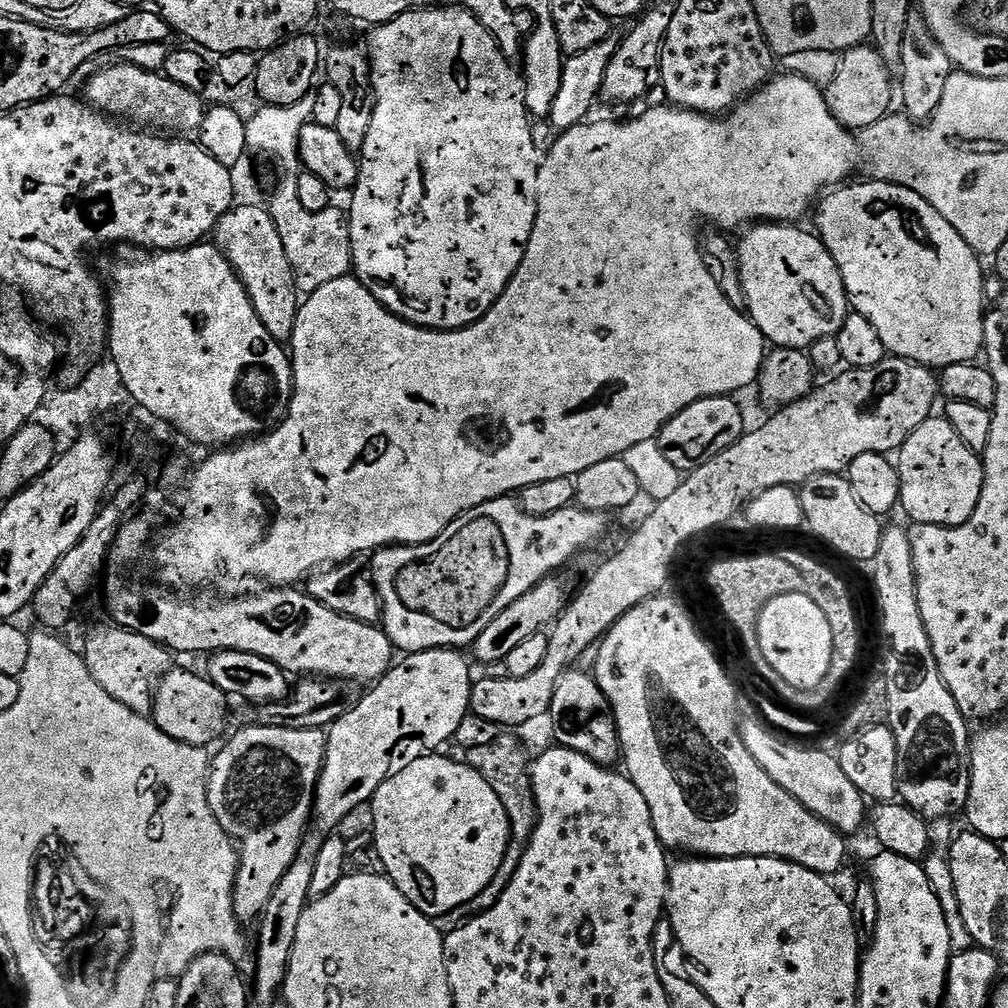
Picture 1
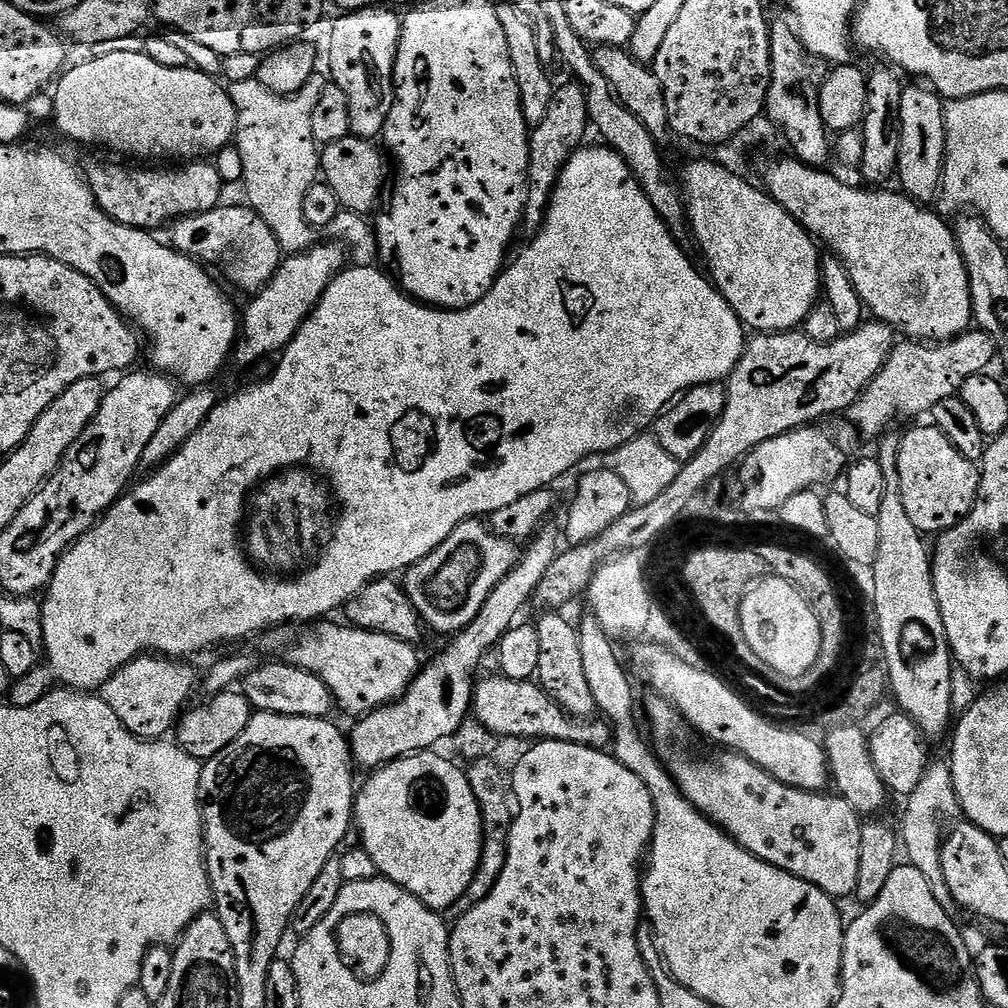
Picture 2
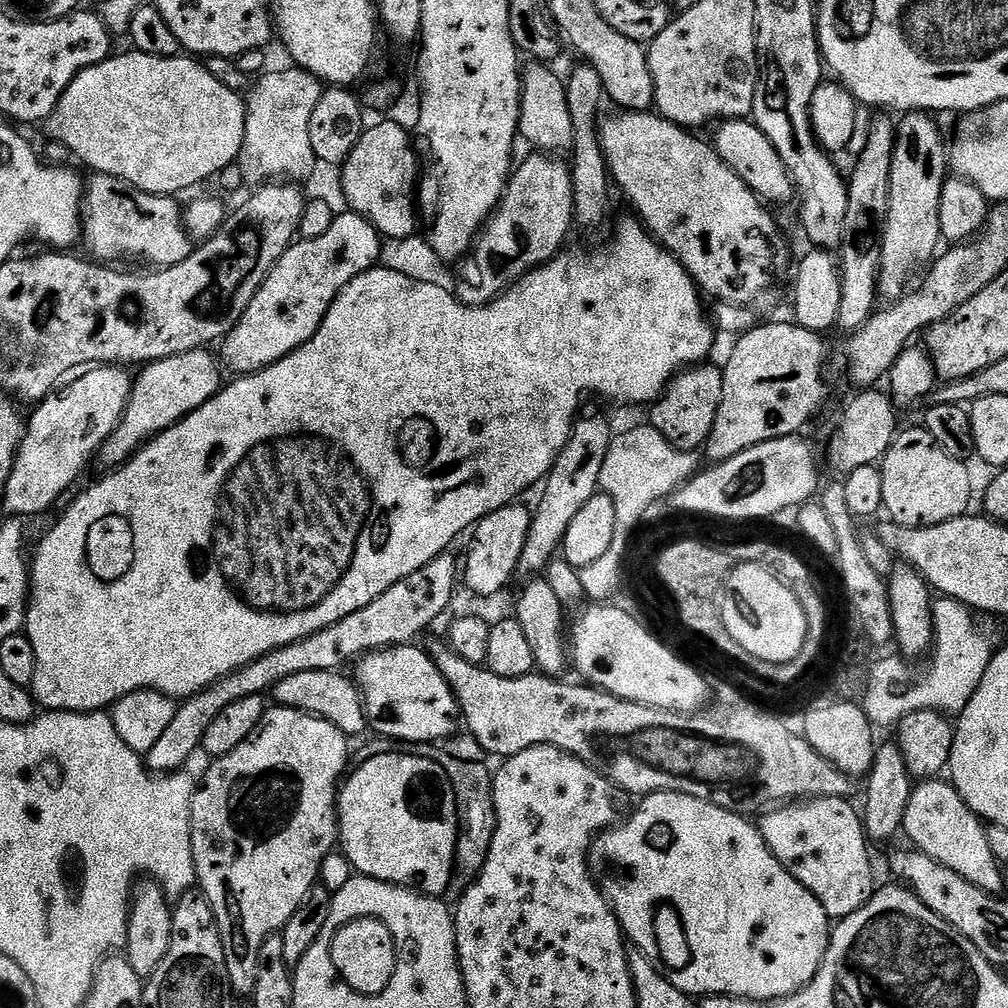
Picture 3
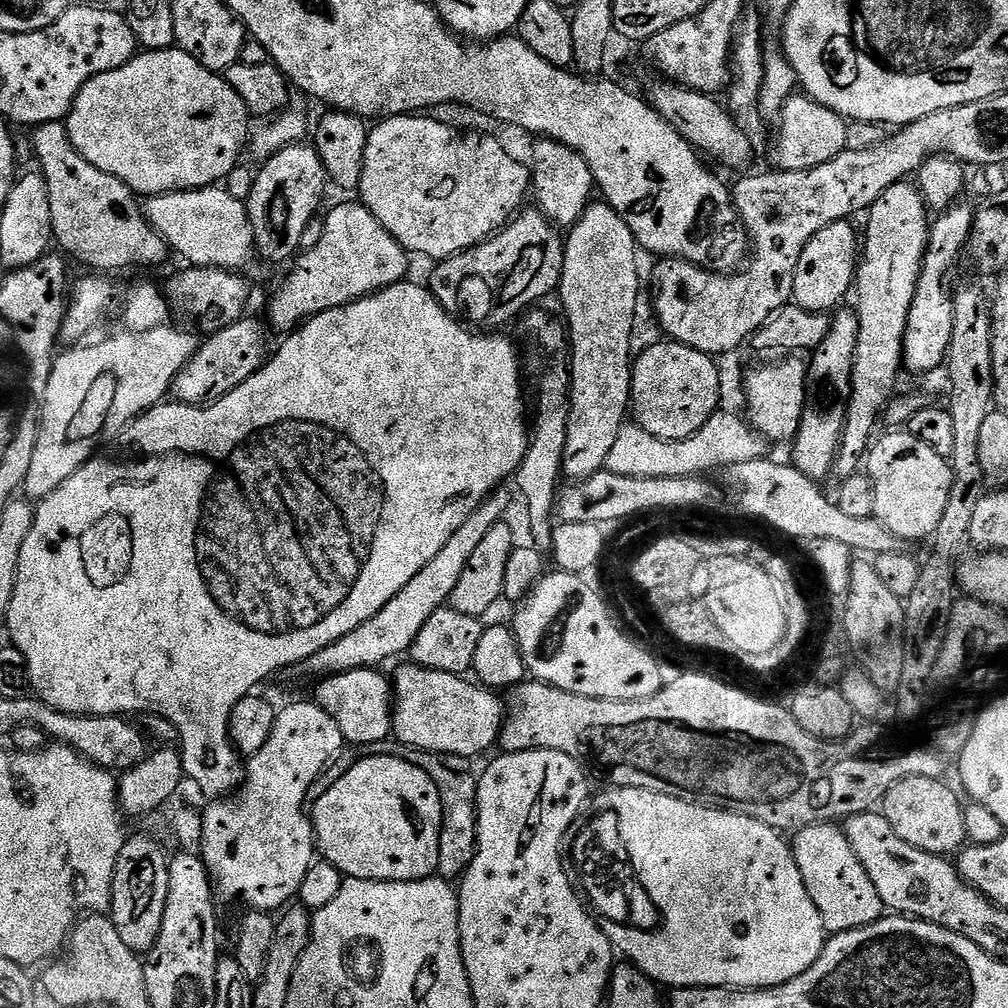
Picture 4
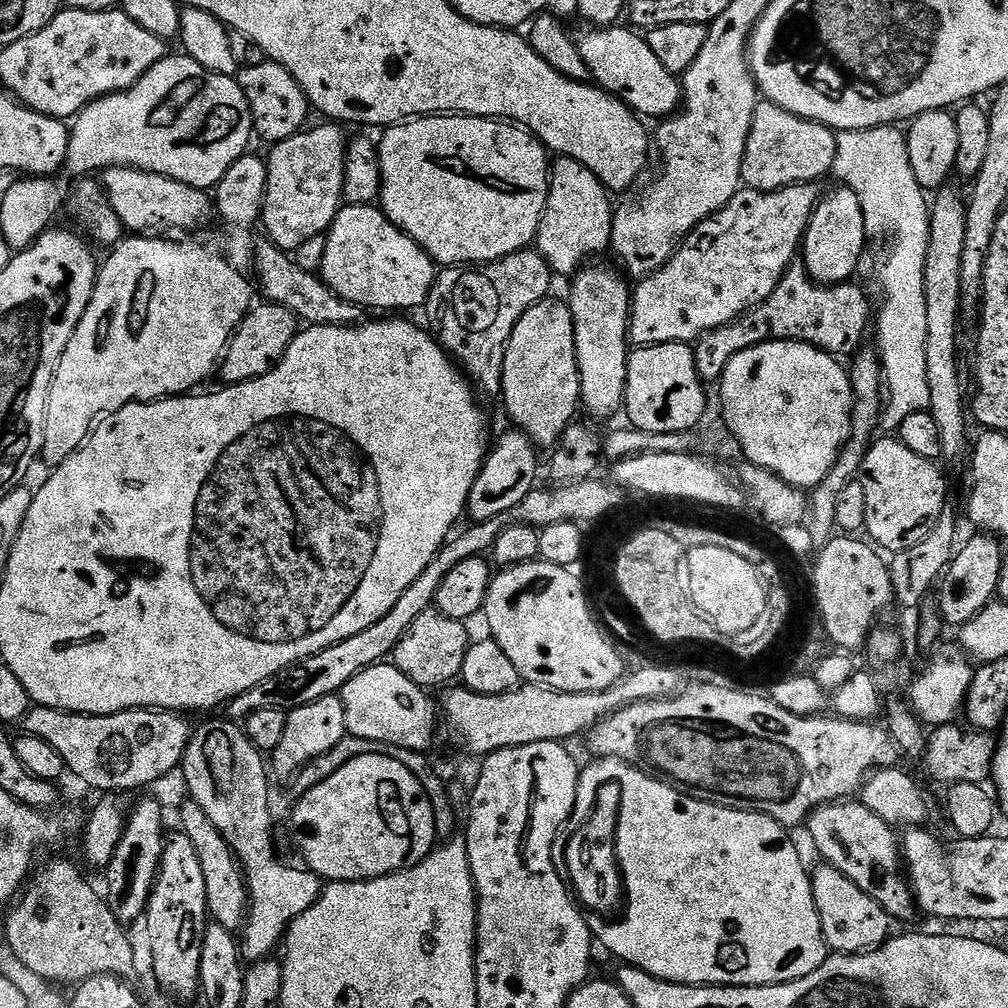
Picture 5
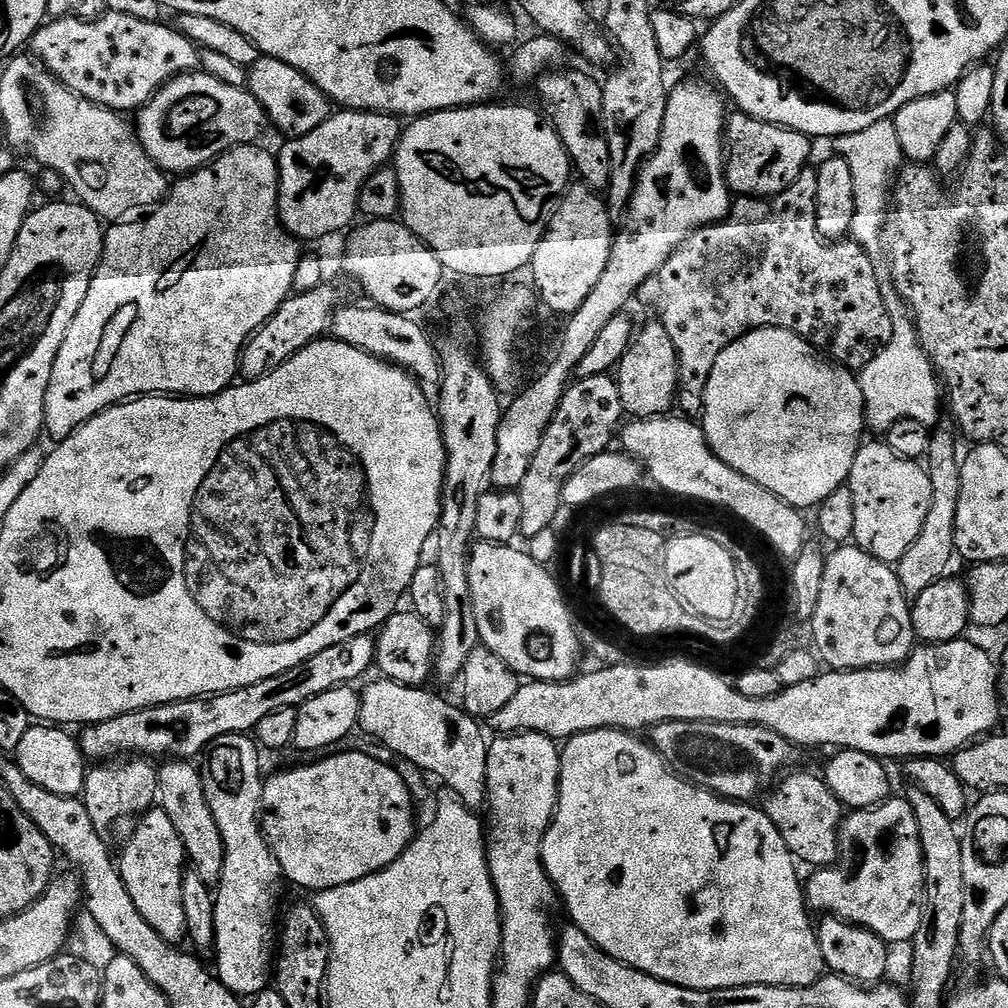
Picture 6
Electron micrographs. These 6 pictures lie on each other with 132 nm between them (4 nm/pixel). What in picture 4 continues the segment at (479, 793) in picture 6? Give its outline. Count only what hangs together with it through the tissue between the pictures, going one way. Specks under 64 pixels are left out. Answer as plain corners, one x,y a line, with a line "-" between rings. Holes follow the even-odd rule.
359,668
343,672
337,676
326,676
319,681
316,688
314,703
342,730
345,741
349,745
359,746
370,742
382,742
393,735
392,706
394,703
394,688
383,676
383,671
374,668

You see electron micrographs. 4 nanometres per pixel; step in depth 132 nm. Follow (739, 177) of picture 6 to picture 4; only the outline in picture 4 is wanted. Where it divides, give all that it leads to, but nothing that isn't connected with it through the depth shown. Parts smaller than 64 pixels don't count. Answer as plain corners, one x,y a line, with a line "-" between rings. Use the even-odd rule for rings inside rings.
794,94
784,104
780,112
778,127
780,127
780,153
776,156
775,167
782,172
801,172
810,170
814,166
822,166
822,162
830,162
838,154
842,154
848,147
848,126
849,121
839,116
832,108
822,106
809,96

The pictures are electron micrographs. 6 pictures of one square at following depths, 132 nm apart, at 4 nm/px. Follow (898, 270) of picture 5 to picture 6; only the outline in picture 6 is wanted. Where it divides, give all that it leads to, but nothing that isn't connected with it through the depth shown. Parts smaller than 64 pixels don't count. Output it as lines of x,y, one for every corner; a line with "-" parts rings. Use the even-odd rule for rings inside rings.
887,119
874,122
874,126
866,126
866,130
835,137
834,144
835,155
847,160
850,178
854,178
854,222
851,239
861,244
870,254
876,254
879,248
881,251
882,241
885,239
884,225
890,215
890,189
894,184
894,173
906,160
898,142
898,130
895,123
-
881,283
880,289
886,302
886,310
892,319
892,333
890,342
877,354
874,362
858,372
867,427
871,431
873,428
874,431
884,434
899,420
913,420
929,426
939,425
942,384
936,369
932,367
932,359
924,353
924,347
920,345
916,321
910,315
908,305
896,292
895,284

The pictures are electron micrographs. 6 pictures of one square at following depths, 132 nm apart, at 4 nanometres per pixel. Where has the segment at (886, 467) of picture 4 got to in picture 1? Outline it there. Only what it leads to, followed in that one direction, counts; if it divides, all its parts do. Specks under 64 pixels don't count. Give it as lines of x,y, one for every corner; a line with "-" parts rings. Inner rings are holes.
943,415
928,417
898,453
900,470
899,507
912,524
933,524
939,528
962,526
974,514
984,485
984,461
954,431

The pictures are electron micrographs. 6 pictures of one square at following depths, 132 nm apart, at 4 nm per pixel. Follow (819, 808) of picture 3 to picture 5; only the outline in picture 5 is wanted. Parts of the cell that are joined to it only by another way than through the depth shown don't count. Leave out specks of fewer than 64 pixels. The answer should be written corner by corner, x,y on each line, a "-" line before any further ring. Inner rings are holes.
826,863
819,865
817,872
811,873
814,902
822,922
822,934
829,949
836,954
866,952
879,948
889,939
894,921
883,906
870,894
866,894
850,878
846,878
834,866

